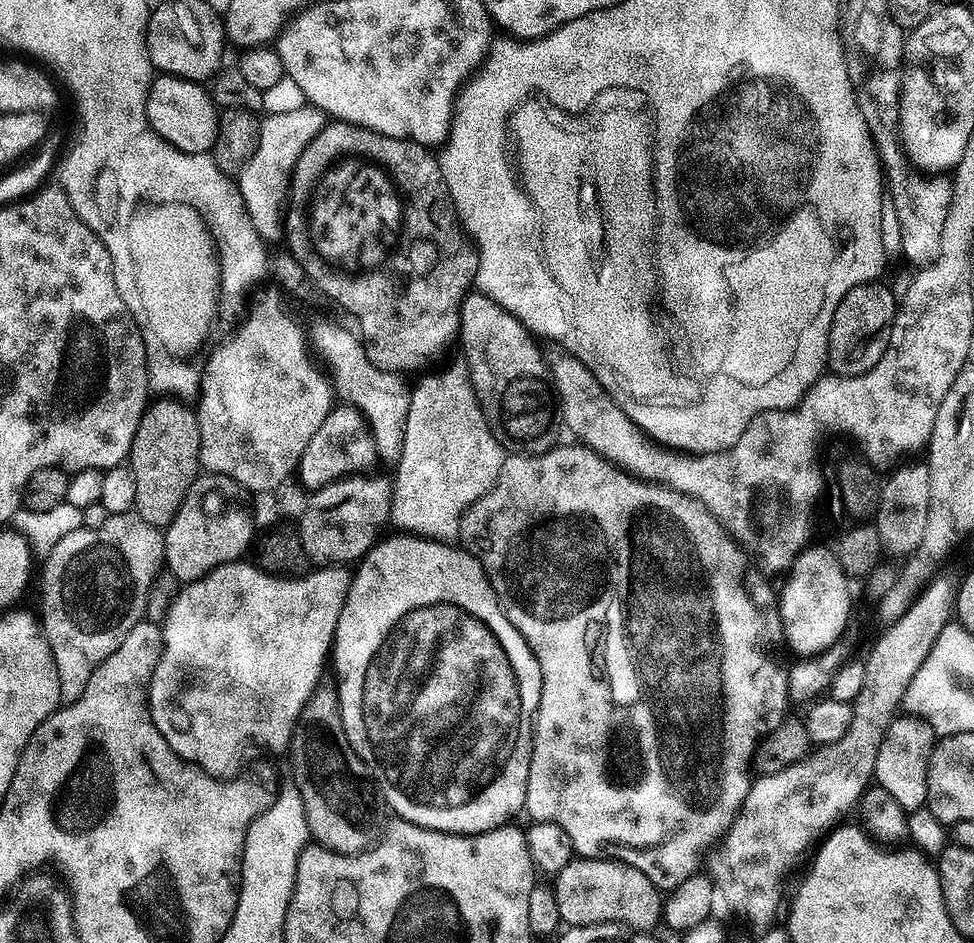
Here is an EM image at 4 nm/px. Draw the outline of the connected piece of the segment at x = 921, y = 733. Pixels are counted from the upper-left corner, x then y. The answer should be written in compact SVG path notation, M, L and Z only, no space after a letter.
M900 714L890 722L886 738L882 738L882 746L878 746L875 783L884 788L908 814L927 805L926 774L932 747L936 745L937 739L936 731L924 720Z

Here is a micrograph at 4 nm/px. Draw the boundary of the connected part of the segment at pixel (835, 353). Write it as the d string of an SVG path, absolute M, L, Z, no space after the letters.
M873 282L854 286L838 302L834 310L834 322L830 322L826 364L835 375L857 376L866 374L882 358L888 345L888 329L892 327L898 311L898 296L884 285Z

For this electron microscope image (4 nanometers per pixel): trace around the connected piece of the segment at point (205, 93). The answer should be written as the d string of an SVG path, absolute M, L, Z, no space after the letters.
M163 74L153 79L148 91L146 118L152 129L166 142L170 142L170 146L191 156L211 153L220 125L218 105L203 83Z

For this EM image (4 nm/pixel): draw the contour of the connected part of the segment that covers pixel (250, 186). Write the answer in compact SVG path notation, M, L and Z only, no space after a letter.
M303 107L288 108L285 112L272 112L260 120L258 146L250 162L246 162L244 169L238 173L238 187L244 209L248 212L250 222L254 222L254 230L261 234L281 231L282 207L286 202L285 185L289 183L292 171L296 169L298 158L302 158L302 150L310 146L312 139L324 129L326 123L321 108Z

